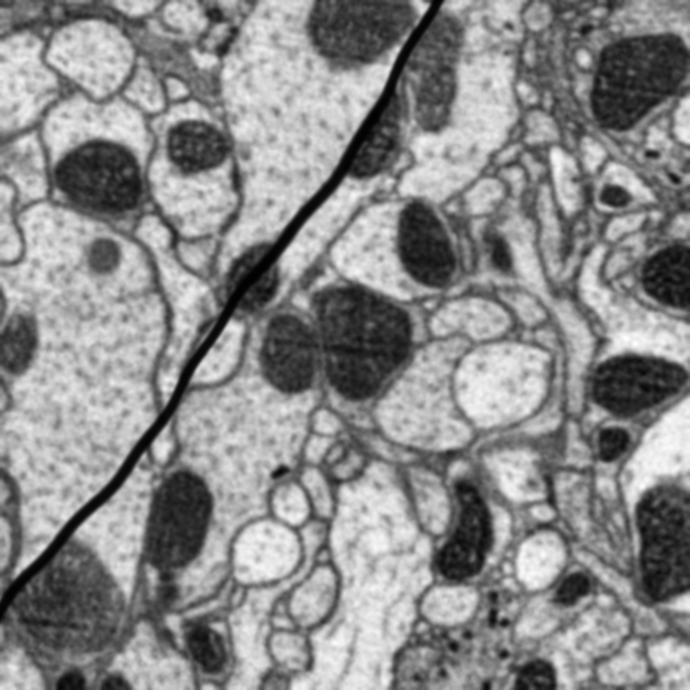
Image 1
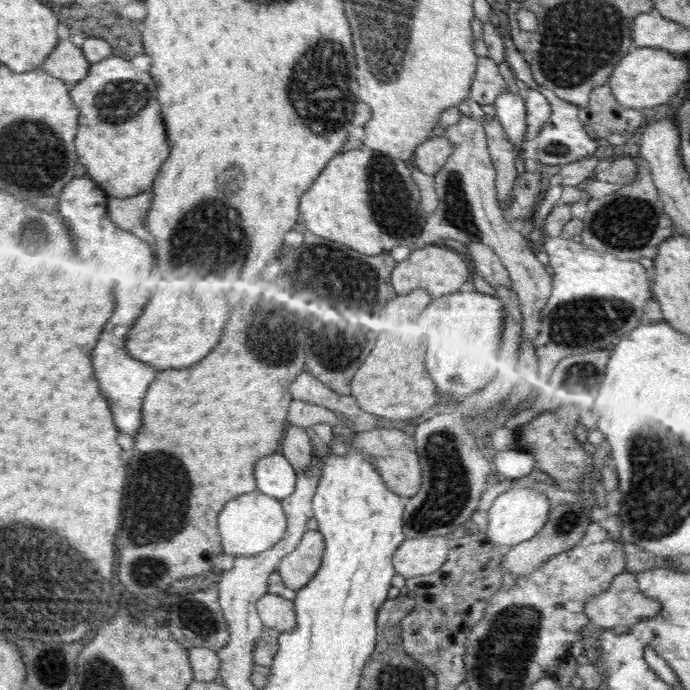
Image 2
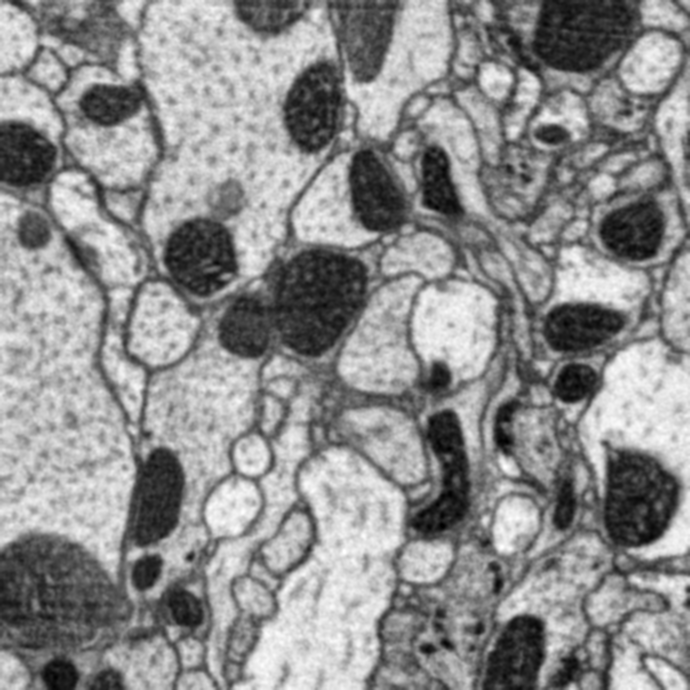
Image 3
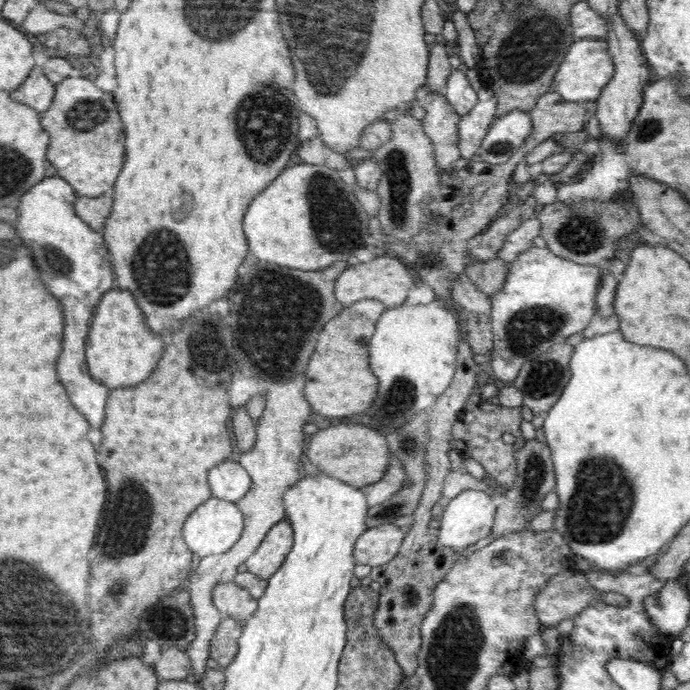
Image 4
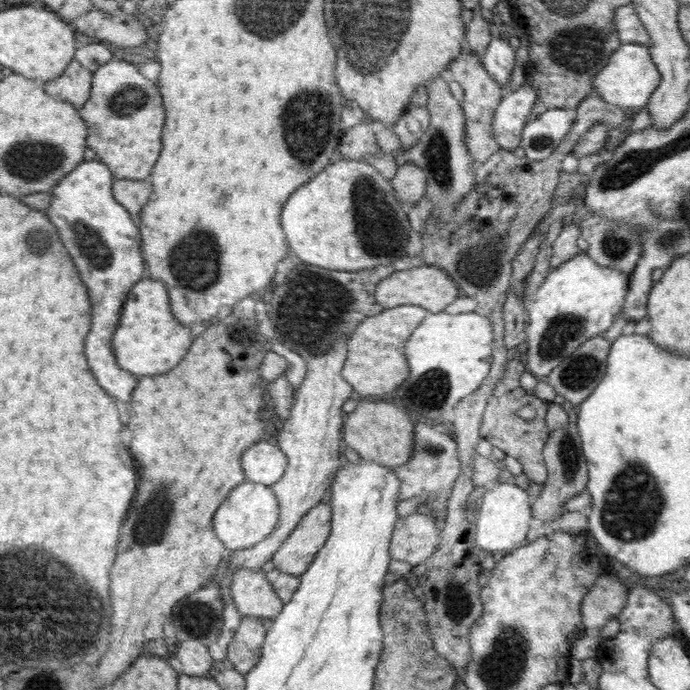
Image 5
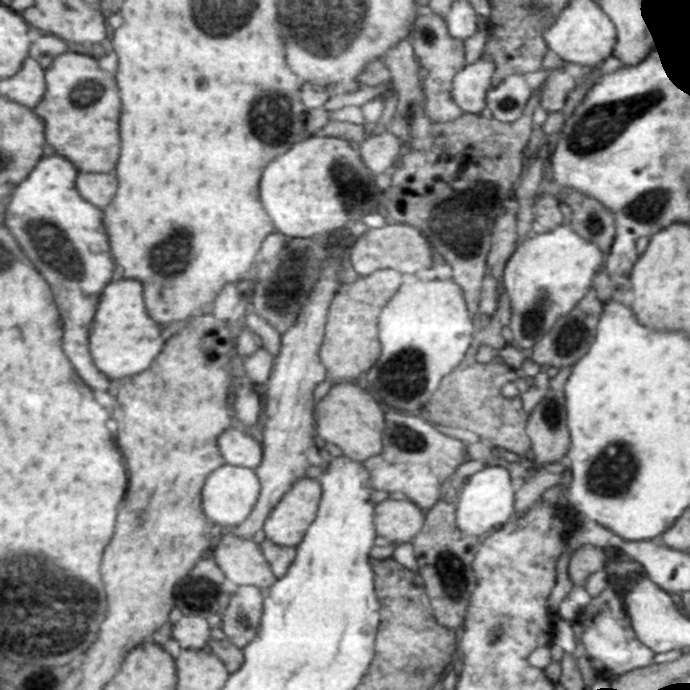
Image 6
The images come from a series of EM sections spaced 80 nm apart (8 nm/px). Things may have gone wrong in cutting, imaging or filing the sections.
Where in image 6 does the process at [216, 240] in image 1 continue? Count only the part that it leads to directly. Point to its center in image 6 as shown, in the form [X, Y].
[99, 188]

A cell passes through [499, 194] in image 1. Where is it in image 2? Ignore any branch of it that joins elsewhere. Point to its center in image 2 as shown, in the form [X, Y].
[432, 156]

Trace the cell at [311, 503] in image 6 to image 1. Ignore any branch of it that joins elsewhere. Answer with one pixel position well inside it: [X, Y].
[311, 604]

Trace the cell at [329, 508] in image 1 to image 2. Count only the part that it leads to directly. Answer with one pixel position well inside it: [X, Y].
[297, 449]

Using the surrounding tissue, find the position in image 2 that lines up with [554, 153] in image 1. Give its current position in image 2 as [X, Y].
[507, 111]

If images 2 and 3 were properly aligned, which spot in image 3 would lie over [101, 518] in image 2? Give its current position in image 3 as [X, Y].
[115, 521]

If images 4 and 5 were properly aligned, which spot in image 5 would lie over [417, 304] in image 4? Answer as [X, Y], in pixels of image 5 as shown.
[462, 310]

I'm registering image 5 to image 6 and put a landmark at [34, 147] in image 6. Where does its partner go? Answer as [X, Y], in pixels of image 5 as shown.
[72, 149]

